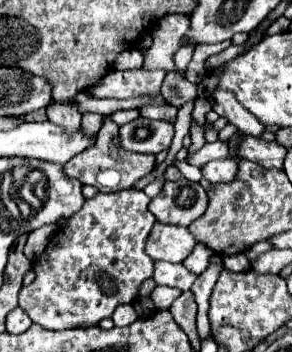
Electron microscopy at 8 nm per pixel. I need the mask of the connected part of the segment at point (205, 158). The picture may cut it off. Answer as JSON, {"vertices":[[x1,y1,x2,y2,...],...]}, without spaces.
{"vertices":[[217,140,217,142,213,142,213,144,205,144,199,152,195,152,195,154,189,158,189,164,201,168,203,164,207,164,207,162,211,162,211,160,221,160,221,158,227,158,227,156,229,156,227,144,221,142,221,140]]}

